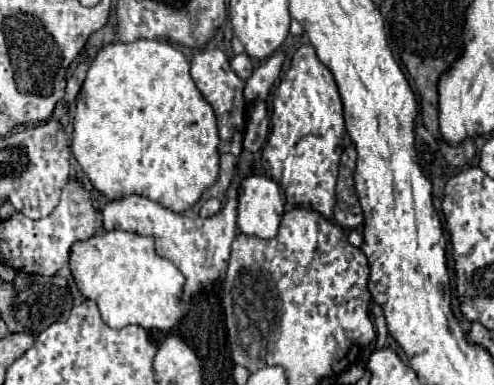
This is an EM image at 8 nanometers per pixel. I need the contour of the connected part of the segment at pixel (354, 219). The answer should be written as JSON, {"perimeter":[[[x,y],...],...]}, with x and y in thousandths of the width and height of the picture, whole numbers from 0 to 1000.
{"perimeter":[[[698,382],[686,429],[686,465],[682,465],[682,532],[678,532],[678,574],[694,595],[723,595],[735,579],[735,548],[719,501],[715,449],[719,449],[719,382]]]}

